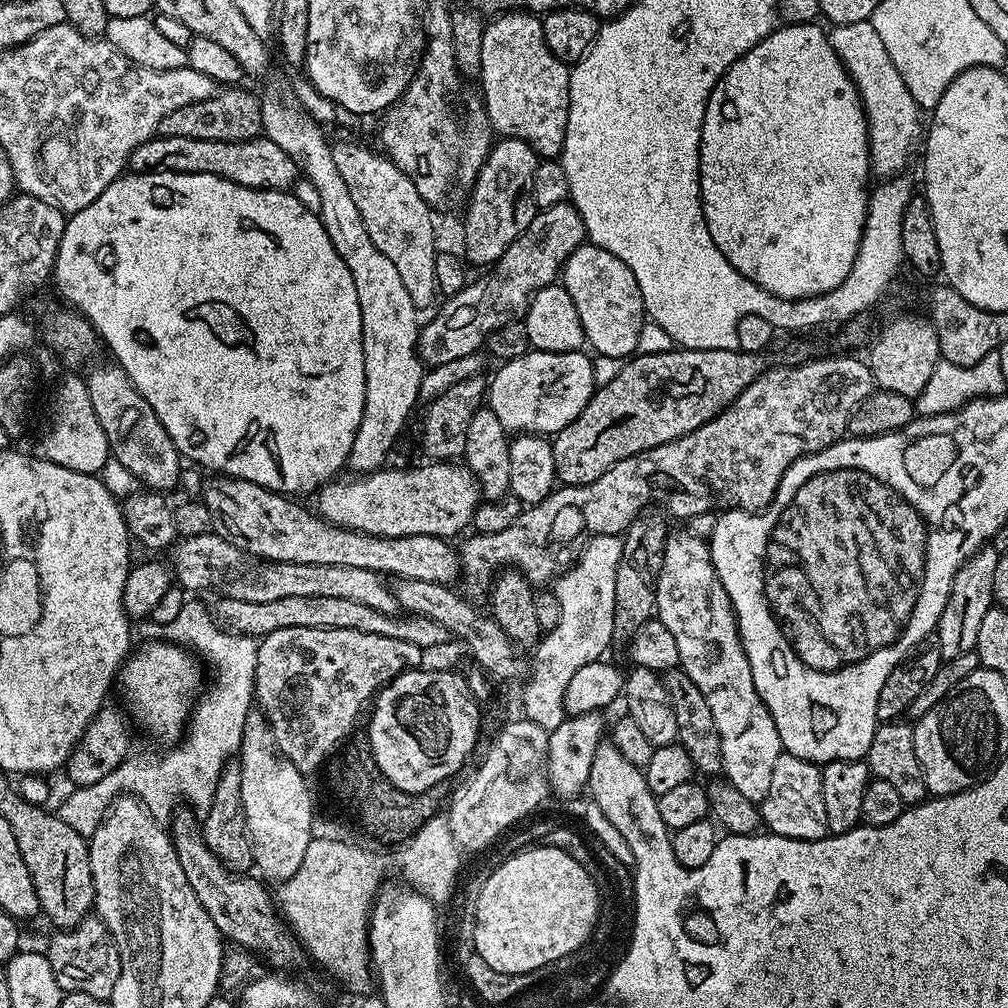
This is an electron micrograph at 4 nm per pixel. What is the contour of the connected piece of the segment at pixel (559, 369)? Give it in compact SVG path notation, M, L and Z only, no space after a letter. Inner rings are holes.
M529 350L522 358L503 361L486 388L486 404L502 422L508 434L555 434L570 425L582 414L596 393L595 372L592 369L593 357L587 351L570 353L548 353Z

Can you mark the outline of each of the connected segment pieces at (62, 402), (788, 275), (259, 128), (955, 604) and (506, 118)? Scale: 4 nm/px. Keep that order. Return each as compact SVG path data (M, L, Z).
M64 376L60 380L60 385L56 388L56 393L52 396L52 421L48 424L48 433L40 440L39 455L45 460L54 462L58 466L66 466L66 470L78 470L79 472L90 472L99 474L105 462L110 458L106 434L102 434L102 426L98 422L98 417L94 415L94 405L90 402L90 390L87 379L81 376Z
M816 22L784 24L737 56L708 95L700 135L700 205L704 211L704 224L710 230L714 246L718 246L721 256L727 258L728 264L734 266L736 272L741 272L745 280L754 282L762 290L783 300L821 296L834 290L834 286L842 286L842 282L846 282L846 274L850 274L850 266L854 266L854 258L858 258L858 246L862 242L868 213L870 165L868 123L864 117L864 107L860 104L855 82L848 77L838 54L834 54L834 46L828 41L828 32L818 25Z
M244 86L221 87L210 98L202 98L202 102L190 102L190 106L182 106L162 118L159 135L177 136L178 138L210 138L218 142L242 142L257 139L263 133L262 110L257 93L247 92Z
M990 546L979 548L954 574L952 589L944 599L942 618L938 618L934 633L938 638L941 661L958 658L958 654L966 654L975 649L982 618L986 618L988 611L994 607L994 574L998 570L1000 554Z
M509 10L487 21L486 35L482 38L478 81L484 91L484 112L488 115L492 131L497 137L526 142L540 158L559 157L568 129L570 68L554 58L554 54L550 54L550 46L546 46L546 38L542 34L542 19L539 15L523 10Z

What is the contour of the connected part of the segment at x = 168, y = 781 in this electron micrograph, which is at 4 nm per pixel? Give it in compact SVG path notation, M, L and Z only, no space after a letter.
M200 598L195 600L198 601L184 602L183 614L174 625L174 638L214 669L214 686L206 688L197 699L186 735L177 743L178 746L162 757L152 752L131 753L96 784L75 787L60 808L57 807L57 815L85 838L96 832L113 802L122 795L140 799L154 819L163 824L171 819L180 803L198 812L207 811L224 765L239 753L246 718L254 706L259 639L228 631L217 622L210 606L208 608Z

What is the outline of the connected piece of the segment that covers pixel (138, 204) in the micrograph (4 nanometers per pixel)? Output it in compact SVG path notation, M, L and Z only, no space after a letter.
M137 172L137 173L135 173L135 174L124 174L124 175L121 175L121 176L120 176L120 177L119 177L119 178L118 178L118 179L116 179L116 181L114 181L114 183L113 183L113 184L111 184L111 185L110 185L110 186L106 186L106 190L102 190L102 194L101 194L101 195L100 195L100 196L99 196L99 197L98 197L98 198L97 198L97 199L96 199L96 200L95 200L95 201L94 201L94 202L90 202L90 206L86 206L86 207L85 207L85 208L83 208L83 209L82 209L82 210L78 210L78 211L77 211L77 212L74 212L74 213L71 213L71 215L69 215L69 216L68 216L68 217L67 217L67 220L66 220L66 223L65 223L65 226L64 226L64 233L63 233L63 234L62 234L62 242L61 242L61 243L60 243L60 245L59 245L59 246L58 246L58 250L57 250L57 251L56 251L56 266L55 266L55 268L53 268L53 269L52 269L52 275L51 275L51 279L52 279L52 280L53 280L53 281L55 281L55 280L56 280L56 288L57 288L57 290L58 290L58 291L60 291L60 296L61 296L61 298L62 298L62 299L64 299L64 300L61 300L61 301L64 301L64 302L67 302L67 303L68 303L68 304L69 304L69 305L71 305L71 307L73 307L73 308L75 308L75 309L77 309L77 310L79 310L79 311L80 311L80 312L81 312L81 313L82 313L82 314L83 314L83 315L84 315L84 316L85 316L85 317L86 317L86 319L88 319L88 320L89 320L89 322L90 322L90 323L91 323L91 324L92 324L92 327L93 327L93 328L95 328L95 330L96 330L96 332L97 332L97 335L98 335L98 336L99 336L99 339L100 339L100 340L101 340L101 341L103 341L103 343L104 343L104 340L105 340L105 342L106 342L106 343L108 343L108 348L109 348L109 350L110 350L110 351L112 351L112 356L111 356L111 359L112 359L112 360L113 360L113 361L115 361L115 363L117 363L117 364L119 364L119 365L120 365L120 368L121 368L121 370L122 370L122 371L123 371L123 372L124 372L124 373L126 373L126 375L128 375L128 377L129 377L129 378L130 378L130 382L134 382L134 386L135 386L135 387L136 387L136 389L137 389L137 390L138 390L138 394L142 394L142 398L146 398L146 402L150 402L150 410L154 410L154 414L158 414L158 418L159 418L159 419L160 419L160 421L161 421L161 422L162 422L162 426L166 426L166 434L170 434L170 438L171 438L171 439L172 439L172 441L173 441L173 442L174 442L174 446L175 446L175 447L176 447L176 448L177 448L177 449L178 449L178 451L180 451L180 455L181 455L181 457L183 457L183 459L184 459L184 460L185 460L185 461L188 461L188 460L193 460L193 462L194 462L194 463L196 463L196 464L201 464L201 466L202 466L202 467L204 467L204 468L213 468L213 470L214 470L214 471L213 471L213 473L216 473L216 474L223 474L223 475L226 475L226 476L230 476L230 477L233 477L233 478L235 478L235 479L237 479L237 480L245 480L245 481L246 481L246 482L254 482L254 483L255 483L255 484L257 484L257 485L258 485L258 486L262 486L262 487L263 487L263 488L268 488L268 489L269 489L269 490L271 490L271 491L272 491L272 492L278 492L278 493L281 493L281 494L293 494L293 493L292 493L292 492L309 492L309 494L312 494L312 493L315 493L315 492L316 492L316 491L317 491L317 490L319 490L319 489L321 489L321 488L323 488L323 487L324 487L324 485L325 485L325 484L327 484L327 483L329 483L329 481L331 481L331 480L332 480L332 479L333 479L333 477L335 477L335 476L336 476L336 475L337 475L337 473L339 473L339 472L336 472L336 471L338 471L338 470L339 470L339 468L340 468L340 467L341 467L341 468L342 468L342 469L343 469L343 468L344 468L344 467L345 467L345 465L347 465L347 463L348 463L348 455L349 455L349 454L350 454L350 446L354 446L354 434L358 434L358 426L359 426L359 425L360 425L360 423L361 423L361 422L362 422L362 410L363 410L363 409L364 409L364 355L363 355L363 354L362 354L362 310L361 310L361 309L360 309L360 307L359 307L359 306L358 306L358 290L354 290L354 278L350 278L350 270L346 270L346 262L342 262L342 258L338 258L338 250L334 250L334 242L330 242L330 234L326 234L326 230L325 230L325 229L324 229L324 227L323 227L323 226L322 226L322 222L321 222L321 221L320 221L320 217L319 217L319 215L317 215L317 213L315 213L315 212L311 212L311 211L310 211L310 210L306 210L306 206L302 206L302 202L298 202L298 198L297 198L297 197L296 197L296 195L294 195L294 194L289 194L289 193L288 193L288 192L287 192L287 191L284 191L284 190L265 190L265 189L263 189L263 188L247 188L247 187L246 187L246 186L242 186L242 185L241 185L241 184L235 184L235 183L234 183L234 182L230 182L230 181L229 181L229 180L224 180L224 179L223 179L223 178L222 178L222 177L220 177L220 176L215 176L215 175L214 175L214 174L186 174L186 173L185 173L185 172Z

